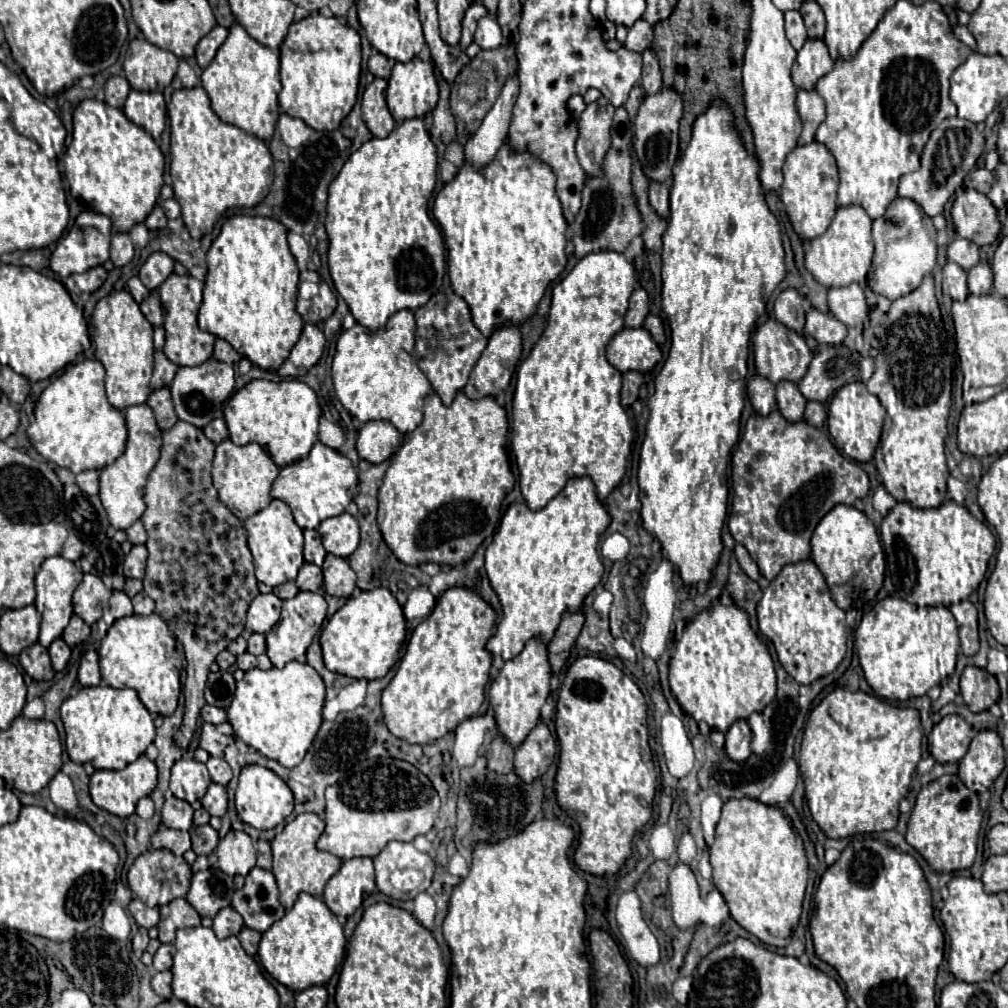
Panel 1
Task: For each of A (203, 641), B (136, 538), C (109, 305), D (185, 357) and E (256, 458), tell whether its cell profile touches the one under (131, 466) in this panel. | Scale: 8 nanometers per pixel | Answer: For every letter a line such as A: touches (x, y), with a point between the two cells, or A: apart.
A: touches (149, 475)
B: touches (131, 524)
C: touches (133, 405)
D: apart
E: apart

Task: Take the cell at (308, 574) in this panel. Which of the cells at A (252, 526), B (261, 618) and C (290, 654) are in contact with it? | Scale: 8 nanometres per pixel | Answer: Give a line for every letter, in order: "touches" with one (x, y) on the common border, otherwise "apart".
A: touches (298, 570)
B: apart
C: touches (311, 590)

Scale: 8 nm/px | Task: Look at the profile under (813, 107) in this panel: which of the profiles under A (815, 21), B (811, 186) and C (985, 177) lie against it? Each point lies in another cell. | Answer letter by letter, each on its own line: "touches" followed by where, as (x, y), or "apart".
A: apart
B: touches (806, 144)
C: apart

